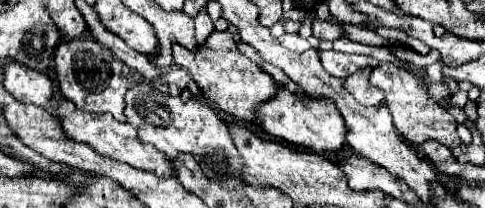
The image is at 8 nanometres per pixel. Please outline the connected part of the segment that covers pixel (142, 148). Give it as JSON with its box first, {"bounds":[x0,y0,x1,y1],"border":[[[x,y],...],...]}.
{"bounds":[58,99,174,177],"border":[[[60,99],[58,101],[58,119],[64,127],[64,133],[74,137],[76,141],[82,141],[82,143],[88,143],[92,145],[96,151],[102,151],[102,155],[108,155],[110,159],[116,159],[116,161],[122,161],[122,163],[128,163],[136,169],[144,169],[144,171],[156,171],[158,177],[172,177],[174,171],[170,167],[170,163],[166,161],[164,153],[158,151],[154,145],[146,145],[146,143],[140,143],[138,137],[136,137],[136,129],[128,123],[118,123],[112,115],[92,115],[88,111],[78,111],[78,107],[74,107],[74,103],[68,103],[66,99]]]}

